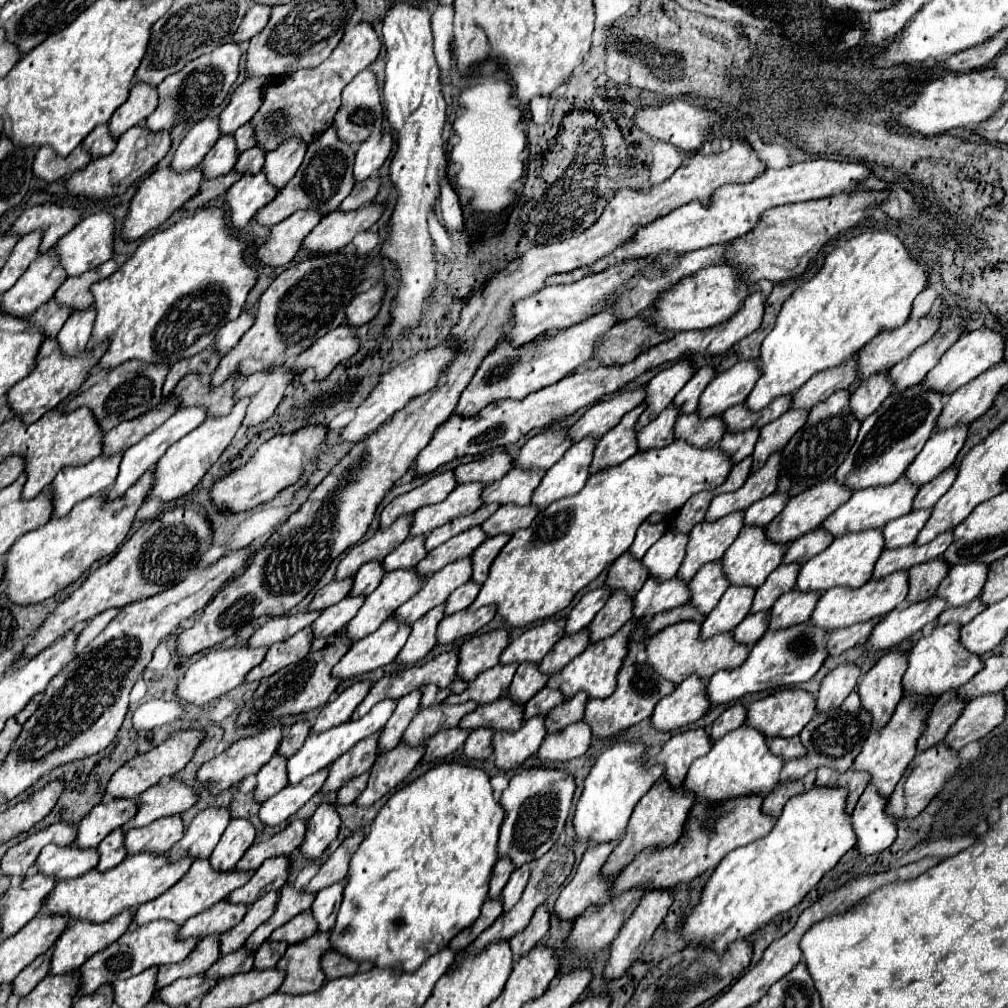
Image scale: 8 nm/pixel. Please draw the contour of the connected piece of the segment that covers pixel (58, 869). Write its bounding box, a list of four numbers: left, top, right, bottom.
[37,845,97,879]

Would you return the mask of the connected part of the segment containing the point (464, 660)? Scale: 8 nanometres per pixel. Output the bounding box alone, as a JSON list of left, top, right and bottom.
[457,629,509,681]

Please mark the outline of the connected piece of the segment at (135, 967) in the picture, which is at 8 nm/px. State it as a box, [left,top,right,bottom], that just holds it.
[77,919,199,995]

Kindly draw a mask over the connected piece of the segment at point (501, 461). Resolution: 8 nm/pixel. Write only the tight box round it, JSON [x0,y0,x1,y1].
[455,453,513,485]

